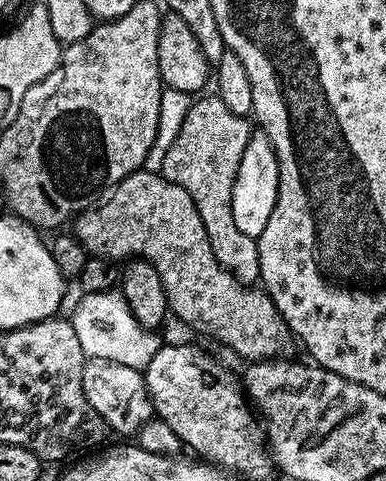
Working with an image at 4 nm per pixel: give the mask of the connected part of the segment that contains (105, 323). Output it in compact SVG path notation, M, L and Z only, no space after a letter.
M105 297L100 301L85 301L74 309L71 322L79 333L79 345L83 345L89 359L106 359L119 365L143 369L155 357L159 346L156 334L146 333L135 321L131 309L120 298Z

